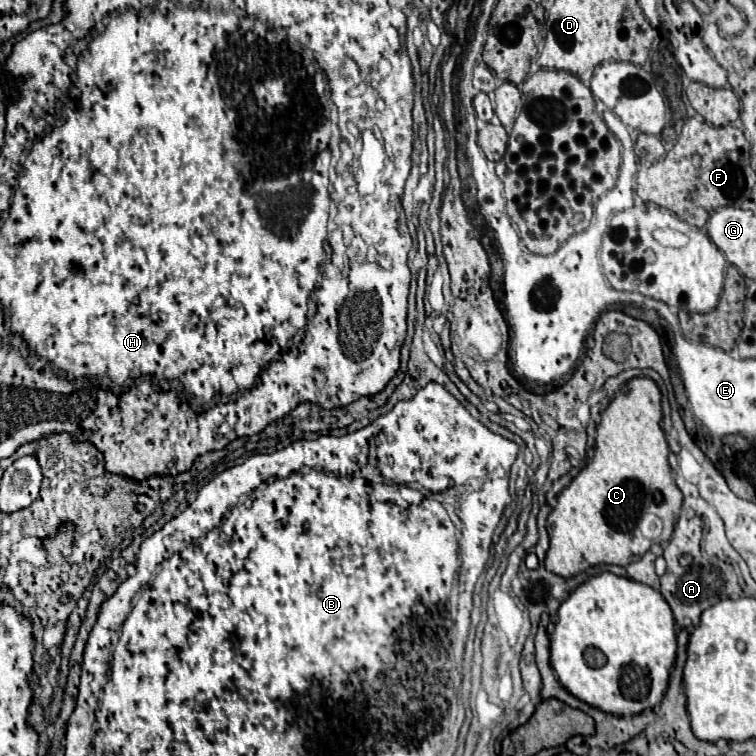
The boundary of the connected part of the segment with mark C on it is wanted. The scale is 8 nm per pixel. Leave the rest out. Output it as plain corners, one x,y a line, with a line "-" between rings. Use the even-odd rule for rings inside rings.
635,377
619,389
607,409
601,413
601,423
597,425
597,447
595,455
587,467
567,485
559,497
555,509
547,519
547,533
551,537
551,547
547,551
545,569
561,575
565,579
585,571
593,565
629,565
641,559
653,543
671,539
675,523
679,519
683,493
675,485
669,467
669,445
661,429
661,391
653,379

